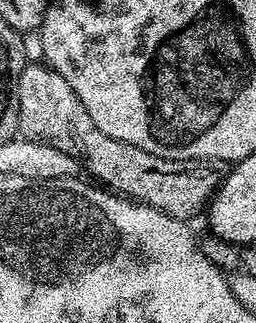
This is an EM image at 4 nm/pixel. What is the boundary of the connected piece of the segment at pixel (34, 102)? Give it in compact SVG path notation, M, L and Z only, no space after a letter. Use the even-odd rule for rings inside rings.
M26 63L17 87L17 105L17 123L24 139L63 150L63 154L78 160L82 169L94 176L90 176L94 181L126 198L152 204L171 216L190 218L200 208L202 211L221 186L223 172L217 169L220 167L206 166L200 160L159 158L155 154L147 154L147 150L139 150L139 146L131 146L103 134L99 126L91 122L91 114L83 110L83 102L79 102L75 90L71 90L59 73L44 63Z

